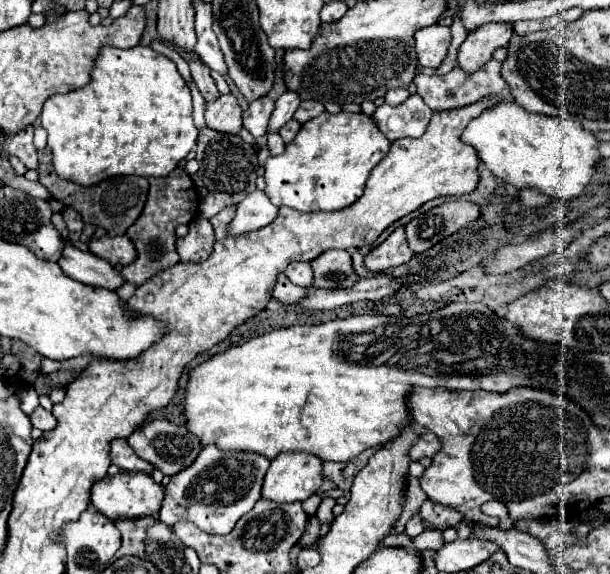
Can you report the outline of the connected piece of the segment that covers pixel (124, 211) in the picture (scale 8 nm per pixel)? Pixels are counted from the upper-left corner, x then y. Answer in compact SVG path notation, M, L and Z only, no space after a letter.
M48 148L38 150L38 174L40 174L40 182L48 188L50 196L60 200L66 206L72 206L74 210L78 210L84 218L84 222L94 224L104 228L110 236L120 236L126 234L128 226L136 222L136 218L140 216L146 196L148 196L148 180L140 178L140 176L114 176L114 178L106 178L102 182L98 182L96 186L80 186L74 182L68 182L64 178L60 178L54 172L52 166L52 152Z

